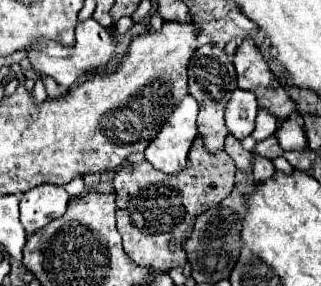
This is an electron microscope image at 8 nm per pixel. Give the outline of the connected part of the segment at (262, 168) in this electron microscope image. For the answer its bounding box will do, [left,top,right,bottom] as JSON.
[253,155,277,183]

